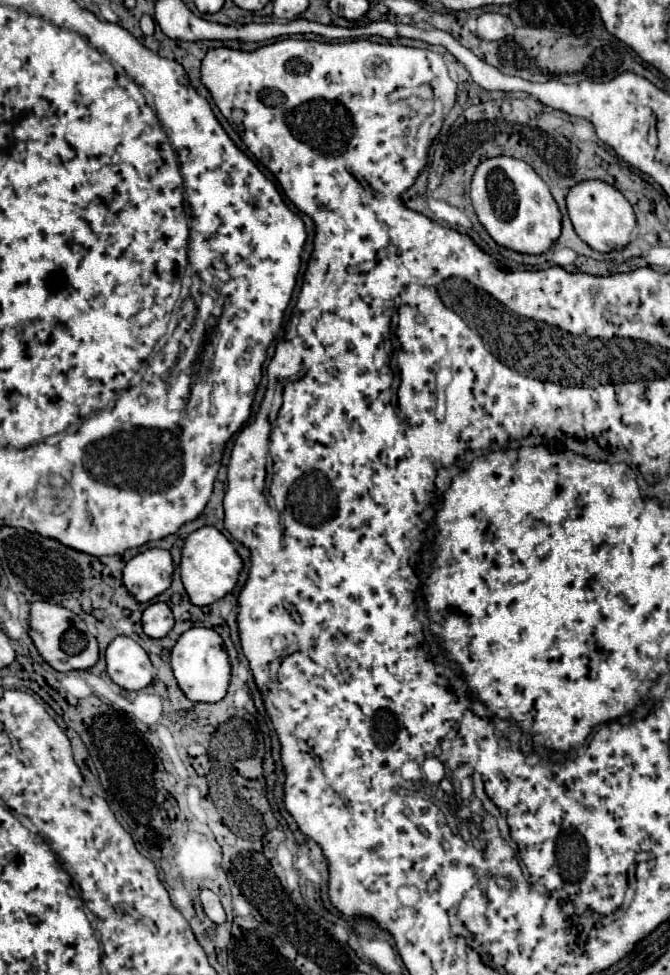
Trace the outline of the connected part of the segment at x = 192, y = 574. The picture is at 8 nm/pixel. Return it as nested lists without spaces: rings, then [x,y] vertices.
[[[203,526],[195,532],[191,532],[183,544],[181,552],[181,582],[185,586],[185,592],[195,606],[207,606],[215,600],[223,598],[227,592],[231,592],[237,584],[237,576],[243,568],[243,562],[239,554],[235,552],[233,544],[213,526]]]

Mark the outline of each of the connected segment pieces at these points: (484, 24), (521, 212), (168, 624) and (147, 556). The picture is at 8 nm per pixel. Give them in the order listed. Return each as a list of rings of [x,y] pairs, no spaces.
[[[485,12],[477,18],[477,36],[483,40],[501,40],[503,36],[509,36],[513,30],[513,22],[503,14]]]
[[[513,156],[487,158],[475,168],[471,182],[471,202],[479,222],[489,236],[515,252],[543,254],[561,234],[561,212],[537,172]]]
[[[157,602],[143,612],[143,632],[151,638],[163,638],[173,628],[173,614],[165,602]]]
[[[149,548],[133,556],[123,568],[123,584],[137,602],[149,602],[171,586],[173,560],[163,548]]]

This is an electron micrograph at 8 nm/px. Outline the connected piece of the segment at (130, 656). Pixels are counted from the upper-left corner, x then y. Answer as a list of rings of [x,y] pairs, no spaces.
[[[117,636],[105,650],[109,678],[125,690],[141,690],[153,680],[147,652],[129,636]]]

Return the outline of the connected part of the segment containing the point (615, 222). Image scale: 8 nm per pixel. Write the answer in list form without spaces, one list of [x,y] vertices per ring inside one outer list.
[[[601,180],[577,182],[567,194],[567,212],[579,238],[587,242],[593,250],[599,250],[599,252],[619,250],[627,246],[631,240],[631,234],[635,228],[633,208],[627,202],[627,198],[607,182],[601,182]]]

